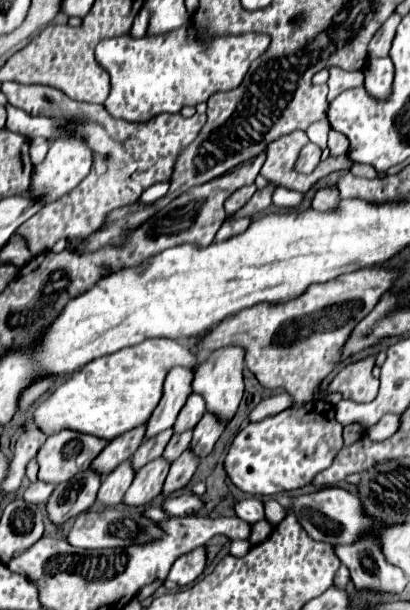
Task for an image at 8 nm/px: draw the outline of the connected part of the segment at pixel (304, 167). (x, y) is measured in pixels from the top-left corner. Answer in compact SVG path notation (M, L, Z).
M308 143L308 145L302 149L300 157L298 157L296 169L298 169L300 173L312 173L312 171L316 169L316 165L320 163L320 155L322 155L322 149L320 149L318 145L314 145L314 143Z

